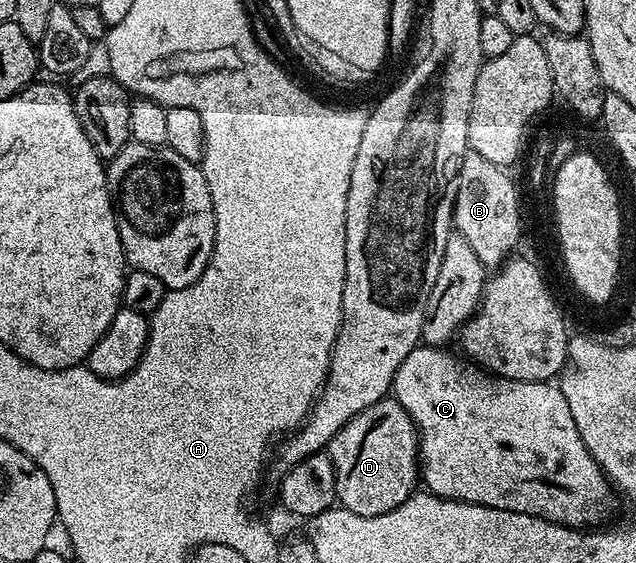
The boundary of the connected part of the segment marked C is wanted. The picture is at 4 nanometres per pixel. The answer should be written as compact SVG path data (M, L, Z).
M419 345L412 349L412 353L408 353L408 357L404 357L404 361L400 361L400 369L396 369L394 374L393 398L397 399L398 404L410 414L414 428L418 431L420 479L424 487L426 483L425 490L429 494L438 496L439 499L454 499L458 503L475 503L492 509L515 511L521 515L547 519L549 523L558 523L561 527L581 528L583 525L605 524L607 522L605 519L614 511L616 491L610 480L606 478L606 474L603 473L602 466L595 461L592 453L588 453L588 449L580 437L580 429L576 429L572 409L568 409L568 401L564 397L561 386L550 381L525 383L515 379L500 379L497 375L491 375L485 370L459 359L454 355L449 355L442 347Z

